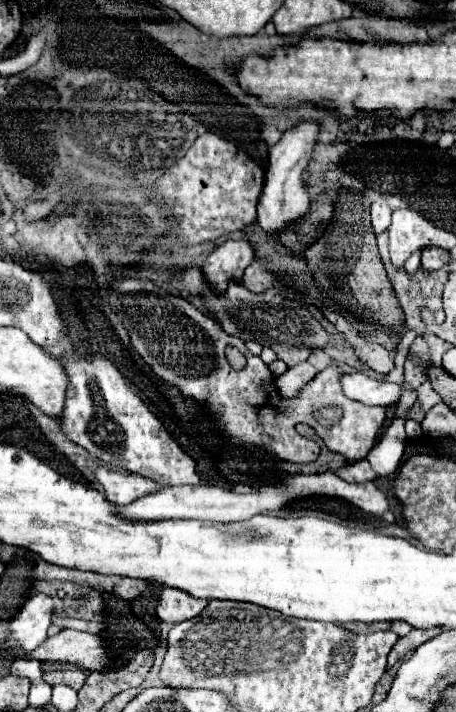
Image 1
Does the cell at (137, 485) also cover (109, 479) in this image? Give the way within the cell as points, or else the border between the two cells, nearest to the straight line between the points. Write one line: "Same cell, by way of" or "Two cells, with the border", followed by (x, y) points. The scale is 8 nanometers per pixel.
Same cell, by way of (124, 481)

